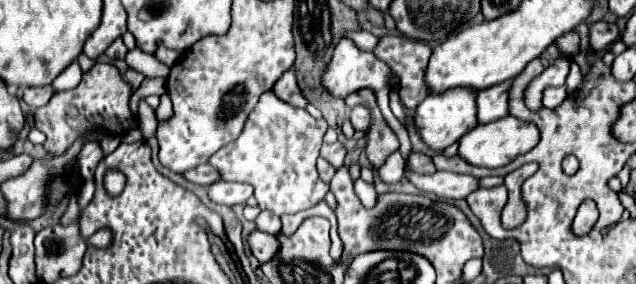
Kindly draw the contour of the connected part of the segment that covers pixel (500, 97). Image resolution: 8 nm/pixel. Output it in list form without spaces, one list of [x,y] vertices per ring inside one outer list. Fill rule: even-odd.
[[[512,79],[496,83],[478,93],[478,123],[490,123],[508,115],[508,95],[512,89]]]

